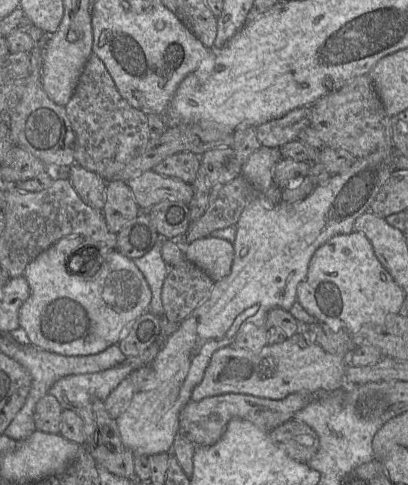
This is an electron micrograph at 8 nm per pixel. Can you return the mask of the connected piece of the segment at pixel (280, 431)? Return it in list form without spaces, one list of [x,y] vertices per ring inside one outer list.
[[[288,420],[269,433],[271,441],[290,458],[307,463],[319,449],[316,431],[304,422]]]

